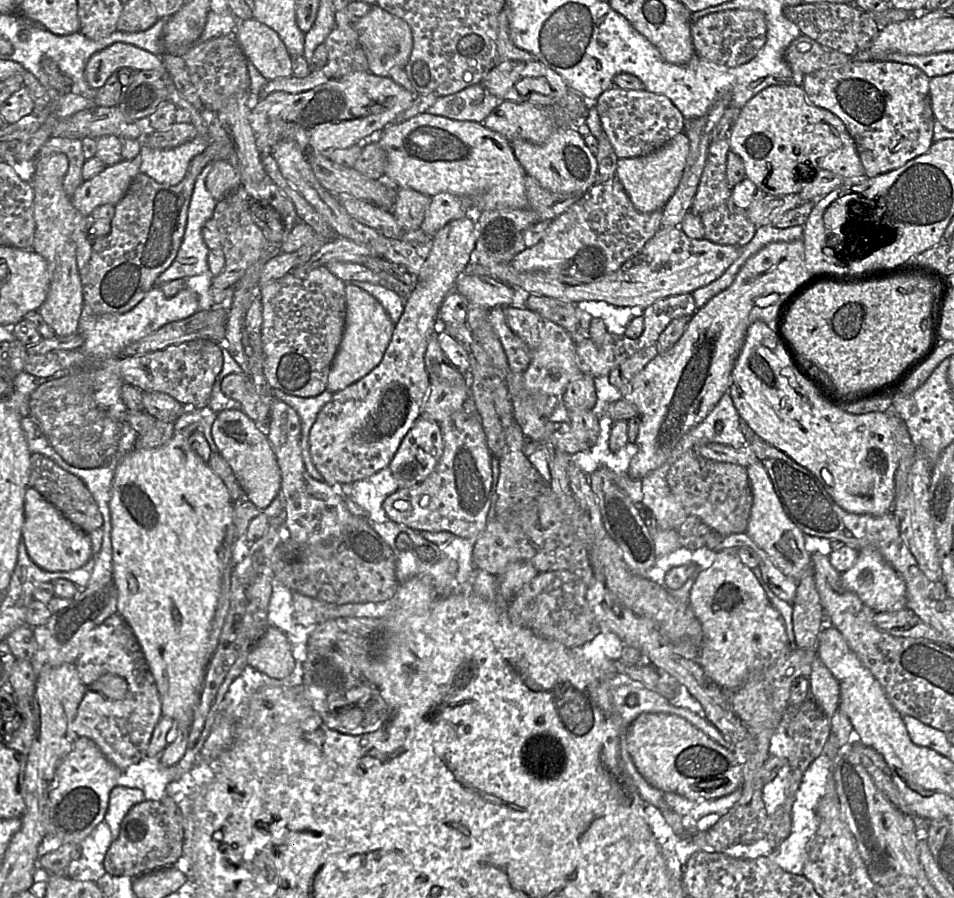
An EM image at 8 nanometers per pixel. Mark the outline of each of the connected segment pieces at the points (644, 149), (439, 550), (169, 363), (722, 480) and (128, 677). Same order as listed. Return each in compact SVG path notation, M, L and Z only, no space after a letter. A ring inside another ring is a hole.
M613 85L597 98L595 107L618 159L654 152L685 129L685 118L672 101L647 90L629 90Z
M393 521L386 523L370 522L370 525L397 556L395 558L396 576L399 583L406 582L413 577L420 577L426 580L441 596L469 592L472 588L475 594L485 600L495 601L496 598L499 599L496 593L497 577L482 570L474 570L471 558L475 539L454 538L442 546L437 546L427 541L418 531ZM401 534L406 534L410 539L411 546L408 549L399 549L396 544L397 538Z
M192 340L171 345L163 350L117 359L117 373L125 383L142 391L169 394L186 407L202 409L209 406L212 387L223 366L223 342Z
M688 450L671 465L667 482L688 515L699 517L714 532L726 535L746 531L752 506L747 468L706 459L696 454L694 450Z
M118 613L108 617L102 624L96 626L87 634L82 642L81 652L75 661L75 666L81 682L85 686L85 693L73 719L72 731L78 737L92 740L106 758L120 770L139 762L145 756L153 730L162 716L161 701L142 649L129 626ZM104 674L114 674L125 680L127 693L122 700L109 700L98 691L89 688Z

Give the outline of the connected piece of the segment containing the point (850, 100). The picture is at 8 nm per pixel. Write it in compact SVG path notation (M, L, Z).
M850 61L803 75L808 101L835 114L852 137L869 178L925 154L933 144L930 78L919 68L894 61Z

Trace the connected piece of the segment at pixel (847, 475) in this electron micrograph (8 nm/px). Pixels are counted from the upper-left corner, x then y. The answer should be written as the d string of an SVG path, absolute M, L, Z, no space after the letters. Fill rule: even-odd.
M756 321L748 327L733 365L728 392L740 418L763 440L809 470L843 510L875 516L892 511L898 452L889 415L879 412L853 415L844 411L844 405L837 404L819 386L811 384L797 372L789 354L765 322Z

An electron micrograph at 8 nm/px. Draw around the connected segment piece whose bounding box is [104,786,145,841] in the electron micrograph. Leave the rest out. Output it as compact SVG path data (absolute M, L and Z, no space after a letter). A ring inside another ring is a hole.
M117 786L111 790L104 821L110 828L113 841L117 838L121 822L129 810L144 800L144 794L139 789Z

